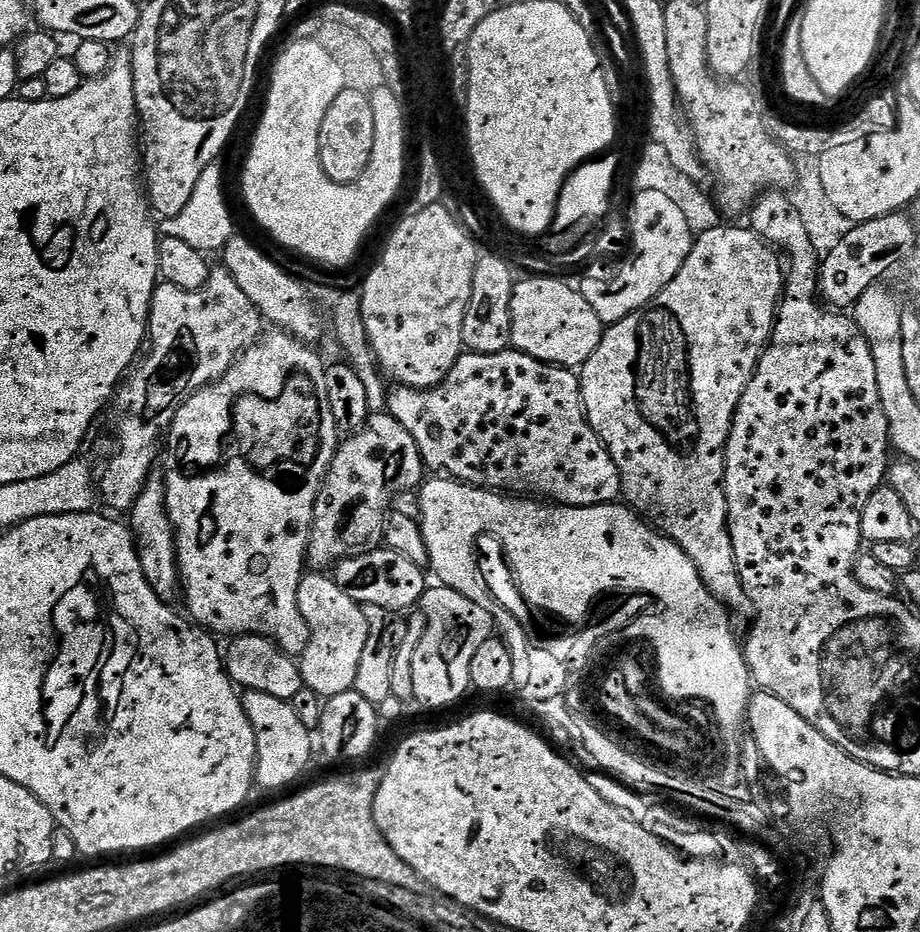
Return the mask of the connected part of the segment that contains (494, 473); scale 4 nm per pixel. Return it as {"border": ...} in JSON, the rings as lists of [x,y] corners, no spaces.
{"border":[[[515,350],[499,352],[498,354],[478,354],[477,352],[465,351],[458,358],[458,362],[454,362],[450,374],[446,374],[446,378],[438,387],[393,387],[387,393],[386,412],[387,415],[394,417],[399,424],[406,426],[406,430],[410,430],[410,438],[414,438],[414,442],[420,451],[420,457],[431,471],[432,468],[436,471],[433,473],[460,480],[464,484],[473,484],[475,488],[486,488],[501,494],[531,494],[536,498],[547,498],[565,508],[589,508],[599,504],[610,504],[621,495],[620,471],[614,466],[612,456],[598,438],[598,434],[592,429],[588,417],[584,415],[584,399],[580,393],[580,377],[571,368],[558,368],[555,364],[543,364],[542,361],[535,360],[534,357]]]}

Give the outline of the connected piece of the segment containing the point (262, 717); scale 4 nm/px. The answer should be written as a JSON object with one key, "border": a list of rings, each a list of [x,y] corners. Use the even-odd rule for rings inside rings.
{"border":[[[245,691],[242,696],[246,718],[256,731],[255,783],[264,788],[284,788],[292,784],[308,768],[312,760],[314,736],[302,726],[291,703],[282,698],[270,698],[270,694]]]}

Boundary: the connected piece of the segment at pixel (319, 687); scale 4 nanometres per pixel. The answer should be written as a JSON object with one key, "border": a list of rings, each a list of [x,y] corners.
{"border":[[[305,574],[298,586],[298,610],[310,630],[310,642],[298,658],[304,687],[314,690],[321,698],[337,696],[355,689],[358,661],[368,637],[365,609],[336,585],[328,574]]]}

